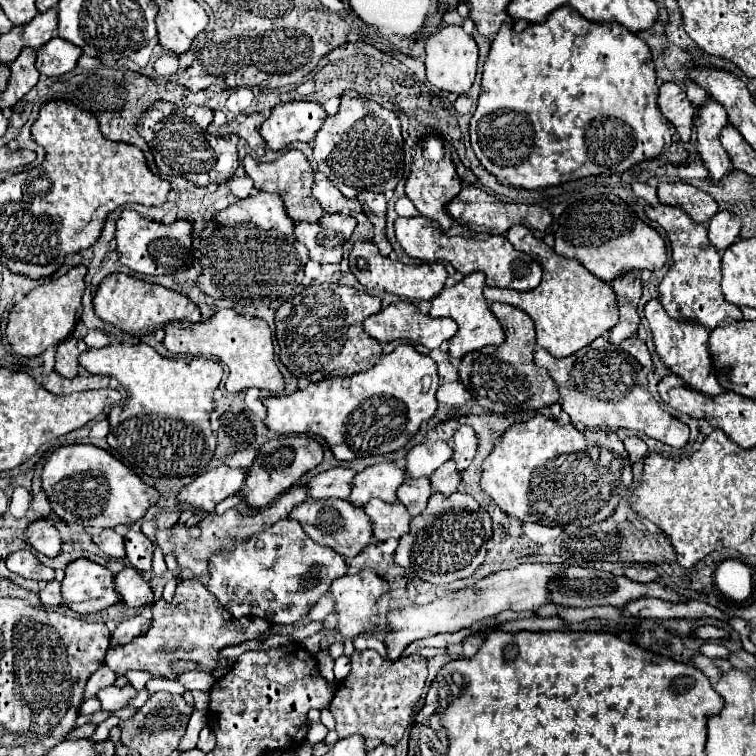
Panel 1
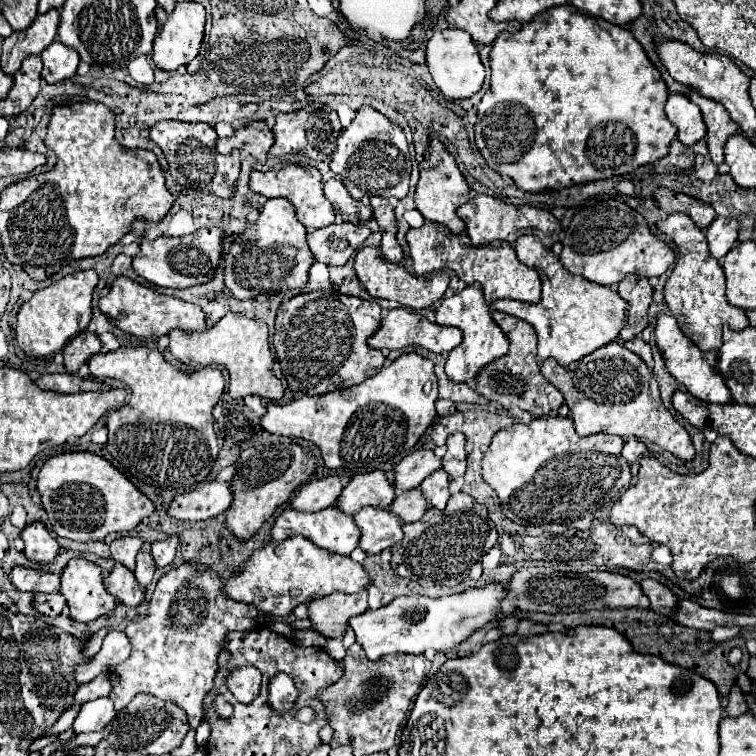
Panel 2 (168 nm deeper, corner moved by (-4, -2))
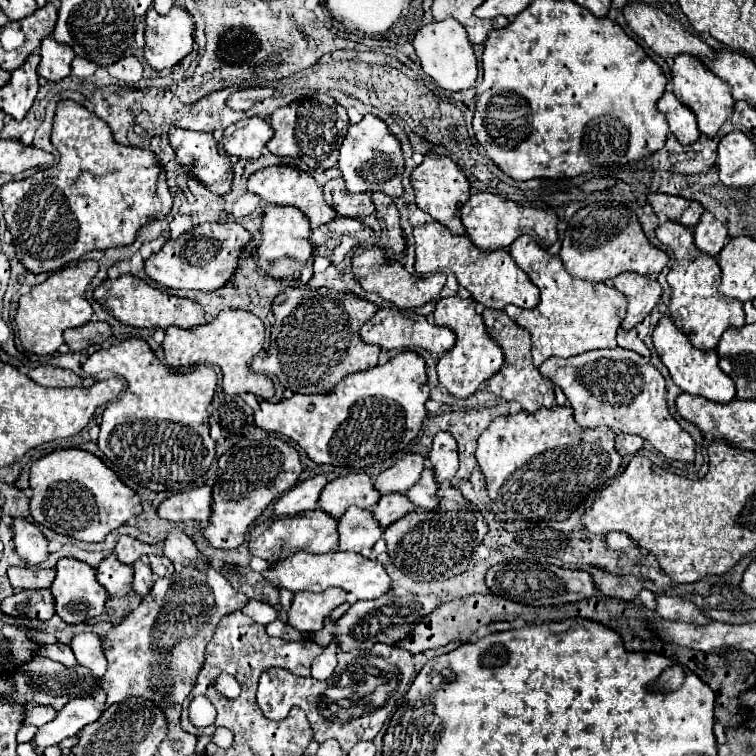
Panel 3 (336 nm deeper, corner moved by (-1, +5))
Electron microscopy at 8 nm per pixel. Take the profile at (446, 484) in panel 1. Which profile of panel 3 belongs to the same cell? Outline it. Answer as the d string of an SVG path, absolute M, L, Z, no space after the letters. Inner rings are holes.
M426 466L422 470L422 476L420 480L406 492L406 498L414 504L414 506L420 506L420 508L426 508L426 510L434 510L438 506L438 496L436 496L436 490L438 490L438 484L434 480L434 472L430 466Z

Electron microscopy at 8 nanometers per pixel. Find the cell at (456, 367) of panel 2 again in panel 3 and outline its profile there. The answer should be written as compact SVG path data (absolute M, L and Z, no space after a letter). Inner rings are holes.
M448 296L438 300L434 318L438 326L446 326L456 334L456 346L450 352L446 352L446 356L442 356L436 364L438 382L454 398L468 398L474 392L478 392L482 382L486 382L500 370L504 362L502 350L498 350L498 344L494 344L490 336L486 336L486 326L482 318L476 314L476 302L472 298L462 300L460 296Z

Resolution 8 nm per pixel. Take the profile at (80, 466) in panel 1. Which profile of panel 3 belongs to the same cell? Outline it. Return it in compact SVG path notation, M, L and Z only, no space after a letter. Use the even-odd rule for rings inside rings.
M78 448L56 450L36 460L30 470L30 488L32 518L58 534L82 542L102 542L108 532L142 512L138 494L124 486L100 458Z

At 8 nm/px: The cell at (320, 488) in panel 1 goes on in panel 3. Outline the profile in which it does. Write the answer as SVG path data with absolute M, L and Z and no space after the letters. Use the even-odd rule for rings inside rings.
M318 474L314 478L308 478L294 488L290 488L286 494L282 494L276 504L274 504L274 514L276 516L294 516L302 512L310 512L316 508L318 496L322 488L326 486L326 476Z

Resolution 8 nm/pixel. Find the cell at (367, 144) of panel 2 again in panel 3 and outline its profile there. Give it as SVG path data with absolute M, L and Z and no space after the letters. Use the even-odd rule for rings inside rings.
M366 114L362 122L348 128L348 136L340 148L338 168L350 192L384 192L392 198L402 196L402 172L404 172L404 158L400 152L398 140L390 134L388 126L372 116Z

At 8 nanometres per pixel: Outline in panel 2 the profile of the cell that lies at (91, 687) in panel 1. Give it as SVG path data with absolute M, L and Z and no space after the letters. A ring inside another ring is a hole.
M73 705L71 709L67 709L61 717L59 717L59 721L51 727L51 731L47 731L47 735L51 735L51 733L63 733L63 731L67 731L69 727L71 727L71 723L73 723L73 719L77 717L77 711L81 709L81 705Z

